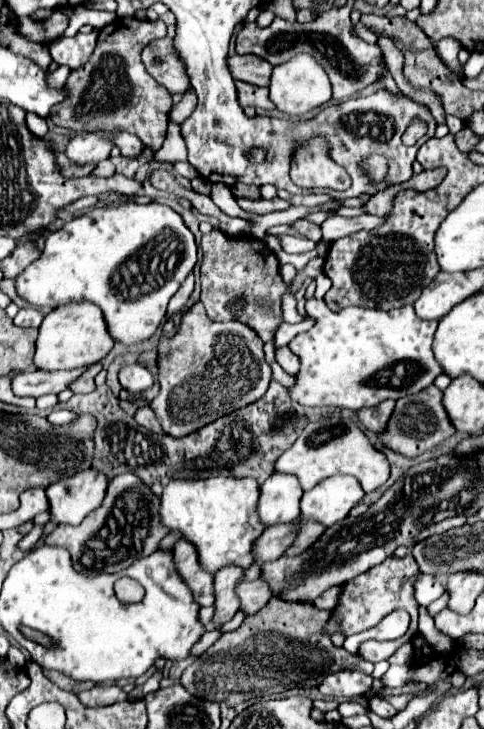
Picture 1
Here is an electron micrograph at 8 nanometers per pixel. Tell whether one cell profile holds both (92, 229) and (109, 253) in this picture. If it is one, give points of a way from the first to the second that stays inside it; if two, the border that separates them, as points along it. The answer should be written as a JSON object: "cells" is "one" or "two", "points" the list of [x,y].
{"cells":"one","points":[[99,241]]}

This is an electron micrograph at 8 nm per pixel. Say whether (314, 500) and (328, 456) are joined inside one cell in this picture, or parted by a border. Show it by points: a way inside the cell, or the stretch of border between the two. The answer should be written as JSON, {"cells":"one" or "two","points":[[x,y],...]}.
{"cells":"two","points":[[304,491],[310,491],[316,484],[322,483],[322,480],[330,476],[350,475],[355,476],[355,479],[359,480],[365,493]]}

